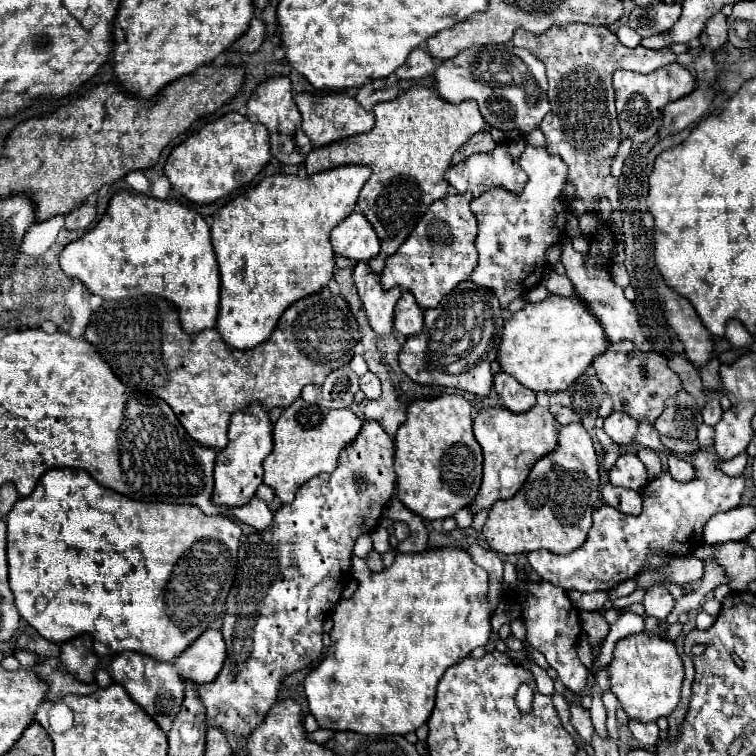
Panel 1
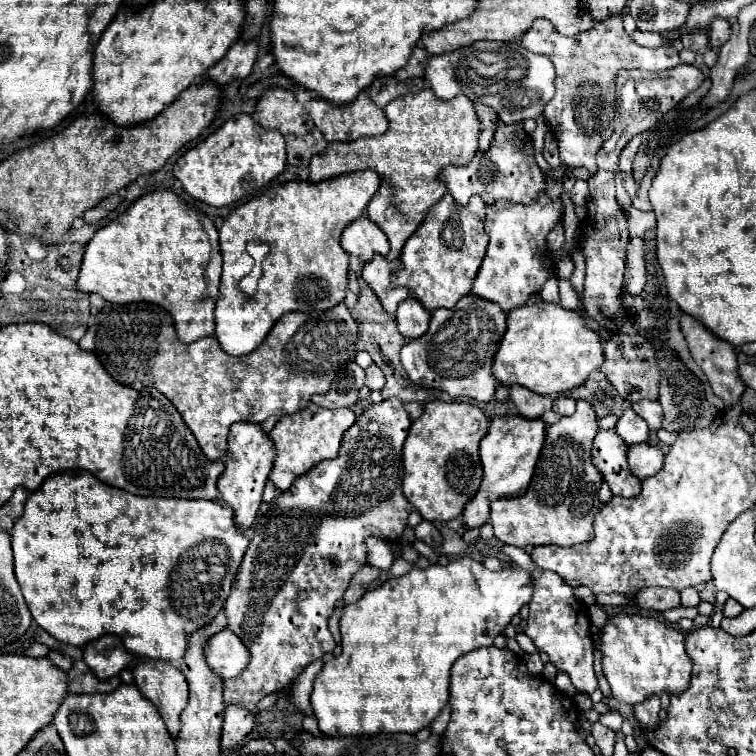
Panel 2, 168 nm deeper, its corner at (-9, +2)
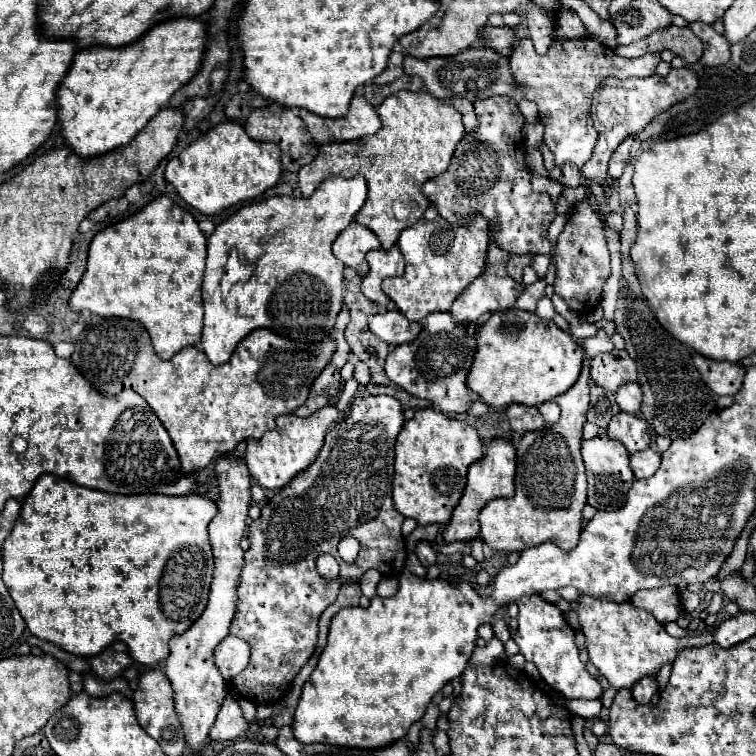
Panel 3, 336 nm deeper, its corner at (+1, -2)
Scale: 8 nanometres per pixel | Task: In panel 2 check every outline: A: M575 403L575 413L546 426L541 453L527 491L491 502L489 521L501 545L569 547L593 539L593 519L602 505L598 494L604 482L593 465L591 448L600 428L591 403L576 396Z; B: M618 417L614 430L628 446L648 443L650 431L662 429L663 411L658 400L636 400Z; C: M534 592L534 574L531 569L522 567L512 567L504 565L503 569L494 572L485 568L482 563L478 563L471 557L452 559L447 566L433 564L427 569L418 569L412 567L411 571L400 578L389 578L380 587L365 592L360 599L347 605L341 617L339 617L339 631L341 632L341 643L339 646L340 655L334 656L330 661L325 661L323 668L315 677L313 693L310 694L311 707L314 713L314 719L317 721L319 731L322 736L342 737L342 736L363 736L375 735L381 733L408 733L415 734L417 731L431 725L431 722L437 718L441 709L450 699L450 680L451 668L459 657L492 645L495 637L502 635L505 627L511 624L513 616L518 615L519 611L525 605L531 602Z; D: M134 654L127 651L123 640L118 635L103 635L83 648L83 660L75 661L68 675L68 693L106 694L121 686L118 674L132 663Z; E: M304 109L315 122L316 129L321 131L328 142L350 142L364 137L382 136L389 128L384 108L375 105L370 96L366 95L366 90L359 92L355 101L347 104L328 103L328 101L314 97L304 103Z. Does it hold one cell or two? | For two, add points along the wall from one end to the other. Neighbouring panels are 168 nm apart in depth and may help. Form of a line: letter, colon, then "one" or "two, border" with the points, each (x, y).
A: one
B: two, border (628, 407), (647, 423), (650, 430)
C: one
D: two, border (81, 660), (100, 679), (113, 675), (117, 676)
E: one

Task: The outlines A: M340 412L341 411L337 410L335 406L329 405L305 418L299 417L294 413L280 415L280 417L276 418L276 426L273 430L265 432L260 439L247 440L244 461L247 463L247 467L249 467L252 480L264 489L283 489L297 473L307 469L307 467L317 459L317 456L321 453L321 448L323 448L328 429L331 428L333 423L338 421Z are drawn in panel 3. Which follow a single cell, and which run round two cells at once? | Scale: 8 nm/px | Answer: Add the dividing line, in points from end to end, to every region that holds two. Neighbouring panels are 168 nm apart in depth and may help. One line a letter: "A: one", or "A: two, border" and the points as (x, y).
A: one

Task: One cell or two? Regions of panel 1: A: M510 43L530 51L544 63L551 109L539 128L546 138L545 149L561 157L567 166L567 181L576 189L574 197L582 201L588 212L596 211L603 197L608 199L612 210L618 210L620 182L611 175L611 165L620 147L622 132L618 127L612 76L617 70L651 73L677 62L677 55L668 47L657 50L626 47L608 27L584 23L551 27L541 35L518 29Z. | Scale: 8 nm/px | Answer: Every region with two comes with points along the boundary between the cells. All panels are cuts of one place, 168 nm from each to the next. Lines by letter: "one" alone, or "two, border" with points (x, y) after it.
A: one

